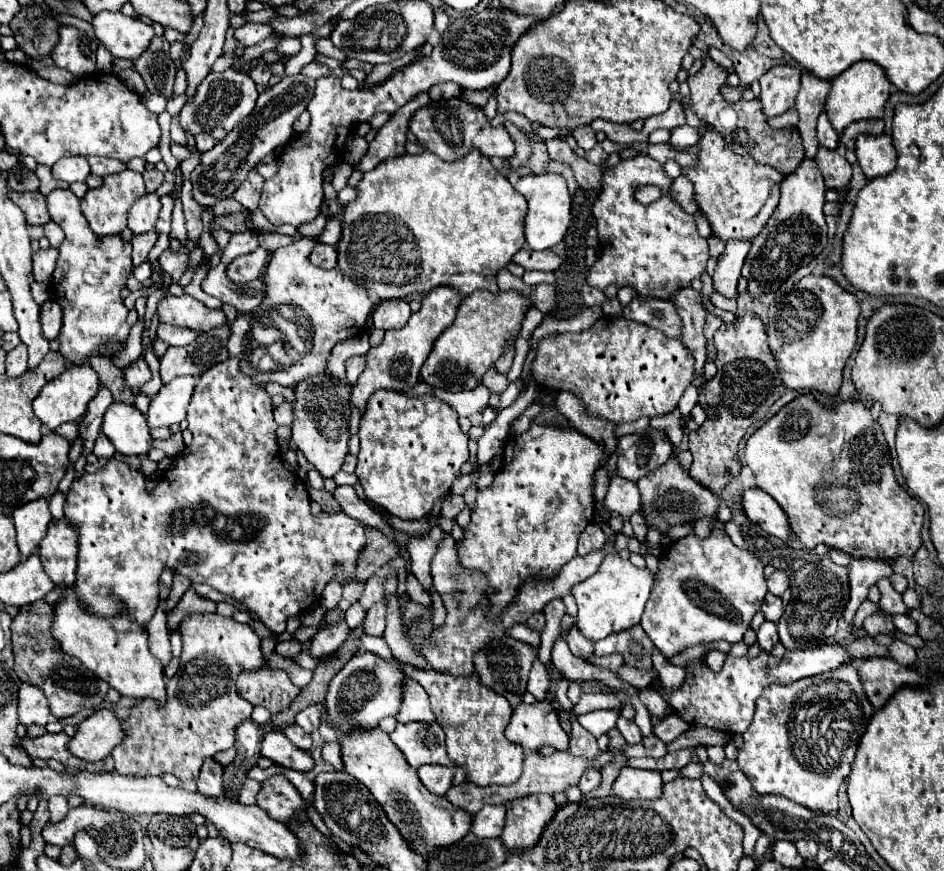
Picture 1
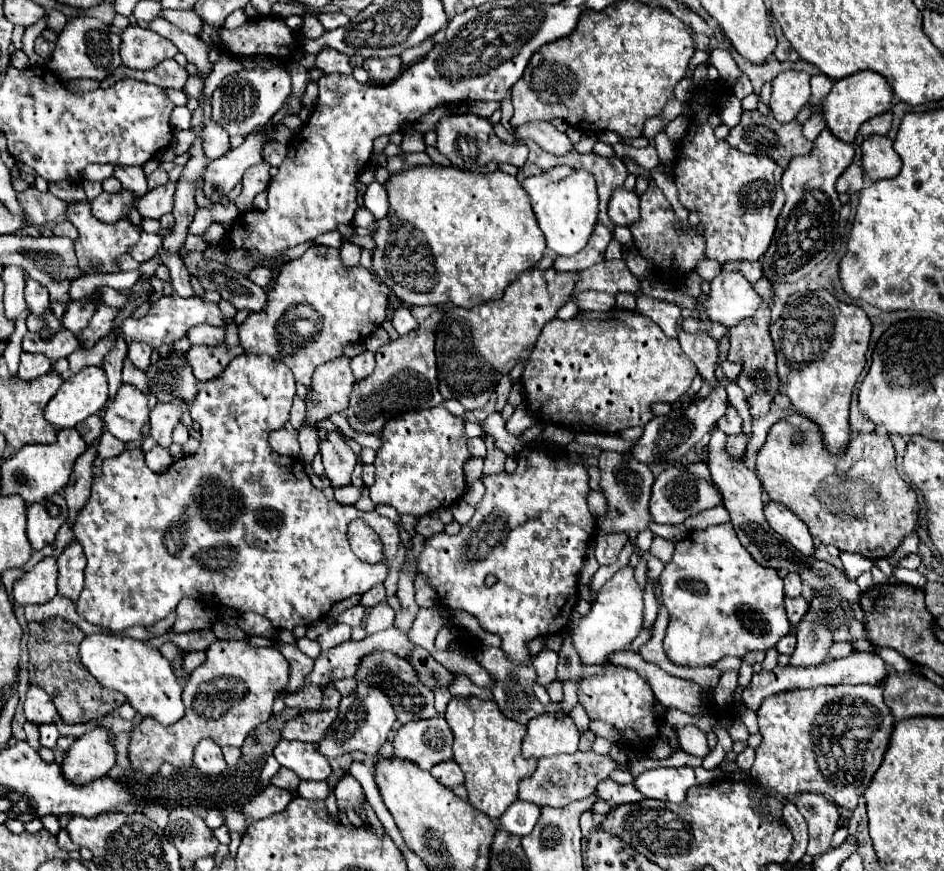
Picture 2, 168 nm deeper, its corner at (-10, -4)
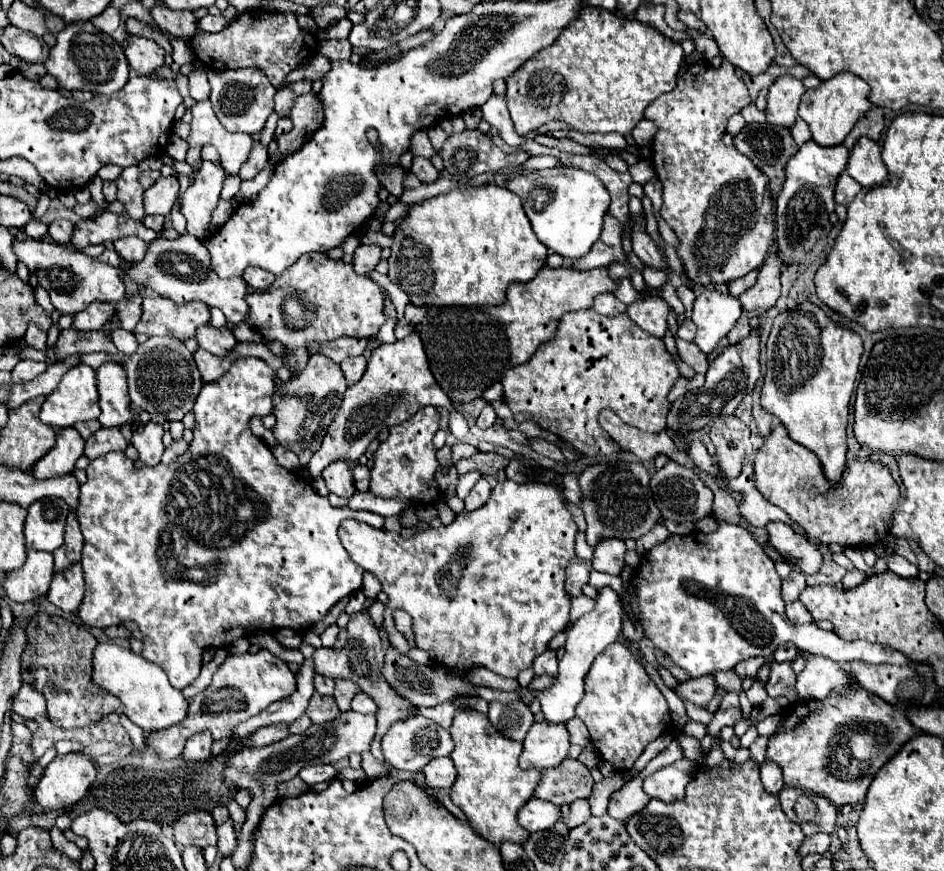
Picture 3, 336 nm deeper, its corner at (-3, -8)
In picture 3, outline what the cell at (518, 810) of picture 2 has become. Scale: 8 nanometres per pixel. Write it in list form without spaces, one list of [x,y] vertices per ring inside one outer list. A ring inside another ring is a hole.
[[[532,797],[520,809],[518,823],[522,823],[522,827],[528,829],[530,833],[536,833],[536,831],[544,831],[546,827],[554,827],[554,823],[558,821],[558,815],[560,815],[560,807],[554,807],[544,799]]]

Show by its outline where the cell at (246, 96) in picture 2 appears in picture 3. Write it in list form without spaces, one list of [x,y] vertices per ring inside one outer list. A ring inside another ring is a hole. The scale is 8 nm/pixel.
[[[254,67],[208,71],[208,81],[212,87],[210,101],[214,105],[214,113],[228,131],[234,131],[234,133],[240,131],[240,133],[254,135],[264,127],[268,115],[274,111],[276,89],[268,81],[268,77]]]

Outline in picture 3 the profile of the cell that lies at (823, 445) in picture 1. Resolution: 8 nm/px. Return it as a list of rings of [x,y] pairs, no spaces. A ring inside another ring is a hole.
[[[778,425],[754,455],[754,485],[764,499],[778,505],[792,521],[804,527],[808,539],[826,545],[842,543],[846,547],[864,547],[884,541],[900,497],[900,489],[884,465],[852,457],[848,459],[842,479],[832,485],[826,481],[820,461],[812,451],[792,441],[784,425]]]

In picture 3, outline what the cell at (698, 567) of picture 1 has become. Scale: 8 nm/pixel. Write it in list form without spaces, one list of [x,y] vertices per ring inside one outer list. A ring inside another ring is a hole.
[[[718,523],[718,529],[714,533],[708,533],[708,535],[700,533],[700,531],[692,531],[688,535],[670,535],[664,543],[660,543],[656,547],[652,547],[650,551],[646,551],[646,555],[642,557],[642,563],[638,565],[636,573],[630,579],[630,585],[632,585],[632,589],[636,593],[636,599],[638,599],[638,623],[642,625],[646,637],[654,643],[654,647],[662,649],[676,665],[680,665],[682,669],[686,669],[694,679],[700,677],[700,675],[706,675],[706,673],[714,673],[714,671],[730,671],[730,669],[736,667],[736,663],[740,663],[744,659],[750,659],[750,657],[756,657],[756,655],[768,659],[776,651],[778,643],[786,643],[786,641],[794,643],[798,647],[798,651],[808,651],[812,655],[822,655],[822,657],[828,657],[828,659],[832,659],[832,661],[836,661],[840,665],[844,665],[846,661],[892,663],[892,665],[924,665],[924,663],[918,663],[918,661],[914,661],[914,659],[906,657],[904,653],[900,653],[896,649],[890,649],[890,647],[874,645],[874,643],[868,643],[868,641],[844,641],[834,631],[824,631],[824,629],[816,627],[814,623],[810,623],[810,625],[794,625],[794,623],[790,623],[786,619],[786,615],[784,615],[784,601],[780,597],[780,583],[782,583],[782,579],[776,573],[774,561],[766,555],[766,551],[756,543],[756,539],[746,529],[742,529],[738,525],[730,525],[730,523]]]

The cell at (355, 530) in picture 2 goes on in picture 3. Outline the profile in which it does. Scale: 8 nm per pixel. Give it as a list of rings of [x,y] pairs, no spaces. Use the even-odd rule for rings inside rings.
[[[506,479],[492,489],[492,497],[486,505],[476,511],[458,513],[450,525],[440,525],[436,529],[430,527],[424,533],[402,537],[400,533],[390,533],[348,519],[340,525],[338,533],[352,561],[366,571],[372,571],[390,597],[384,609],[382,627],[396,651],[408,653],[410,649],[410,643],[394,627],[392,619],[392,609],[400,607],[412,617],[416,645],[428,651],[438,665],[462,673],[482,666],[500,677],[518,677],[520,671],[532,667],[536,655],[548,649],[550,639],[570,623],[570,595],[564,589],[564,571],[568,561],[574,557],[574,537],[578,527],[562,497],[562,491],[554,485],[518,485]]]

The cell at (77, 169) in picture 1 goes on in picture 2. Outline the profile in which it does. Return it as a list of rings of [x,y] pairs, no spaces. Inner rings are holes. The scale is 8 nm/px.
[[[89,165],[83,171],[83,181],[103,181],[113,175],[113,165]]]

